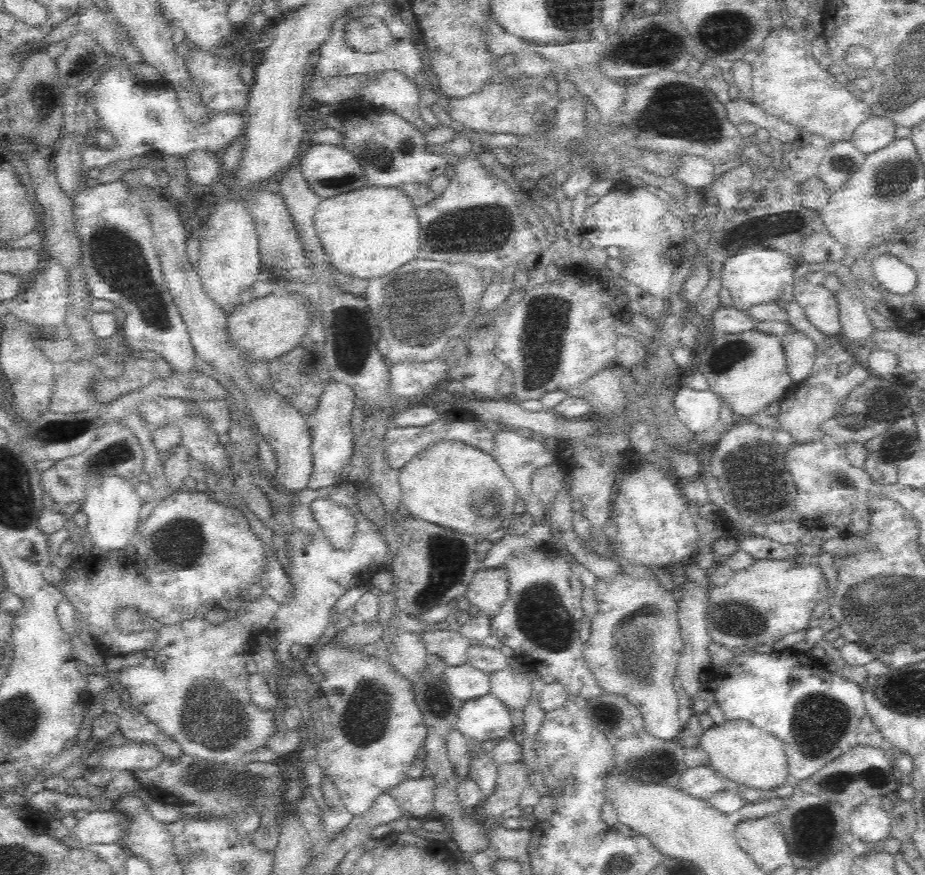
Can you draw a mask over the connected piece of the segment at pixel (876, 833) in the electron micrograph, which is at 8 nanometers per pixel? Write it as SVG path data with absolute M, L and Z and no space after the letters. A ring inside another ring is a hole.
M862 803L850 814L849 832L870 846L878 846L890 837L889 832L895 823L886 807Z

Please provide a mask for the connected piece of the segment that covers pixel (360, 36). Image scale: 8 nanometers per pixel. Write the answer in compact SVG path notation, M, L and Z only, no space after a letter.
M358 16L346 24L346 42L358 53L381 53L390 44L390 30L378 16Z

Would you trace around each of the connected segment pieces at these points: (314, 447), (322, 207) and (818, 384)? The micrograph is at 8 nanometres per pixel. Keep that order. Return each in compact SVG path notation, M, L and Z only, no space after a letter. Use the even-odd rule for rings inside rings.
M330 379L318 400L318 408L304 416L306 425L310 427L311 453L313 456L313 472L307 488L310 490L328 489L344 482L344 468L351 463L354 452L355 434L353 433L352 410L354 410L355 392L345 382Z
M372 186L321 200L316 210L316 232L333 268L354 279L376 278L415 260L420 246L418 215L400 188Z
M841 335L826 336L825 342L818 347L810 376L802 382L790 385L779 401L779 428L789 432L796 443L818 442L825 438L821 426L823 422L834 418L836 408L842 404L842 400L868 378L869 372L866 371L866 367L855 361L846 346L846 341Z

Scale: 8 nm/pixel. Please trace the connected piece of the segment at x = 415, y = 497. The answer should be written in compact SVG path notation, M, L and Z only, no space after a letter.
M436 440L430 448L421 450L424 452L418 452L413 460L399 469L399 486L403 497L404 513L474 538L484 536L486 539L493 531L502 528L502 521L512 513L519 497L491 454L486 454L479 448L464 444L460 440Z

